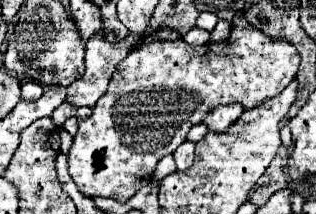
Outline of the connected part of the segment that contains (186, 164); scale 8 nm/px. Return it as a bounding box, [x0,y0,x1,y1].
[173,141,195,171]

